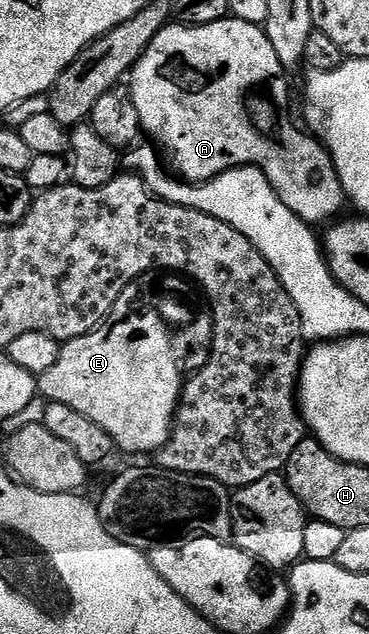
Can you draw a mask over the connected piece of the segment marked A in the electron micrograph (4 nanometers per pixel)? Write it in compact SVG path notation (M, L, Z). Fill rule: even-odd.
M226 17L214 23L208 23L207 25L195 25L194 27L190 27L183 23L174 22L172 25L164 27L162 31L153 38L151 45L147 45L147 49L139 57L139 61L134 65L131 74L128 76L127 86L133 95L135 109L139 113L142 132L144 132L146 136L150 135L150 137L154 139L150 140L159 148L164 162L168 164L184 182L205 183L207 180L213 179L215 176L228 171L231 167L258 167L267 177L271 189L275 189L278 204L280 204L288 214L297 216L302 224L325 222L325 224L328 224L330 221L336 220L338 216L342 214L340 211L343 210L344 207L347 207L347 196L337 176L337 170L333 164L333 156L325 150L321 140L310 134L308 130L302 129L300 126L297 128L296 125L289 120L289 115L285 112L289 107L289 83L285 80L285 75L287 75L286 68L282 67L279 57L271 45L271 41L265 35L264 26L256 23L248 23L242 19Z

